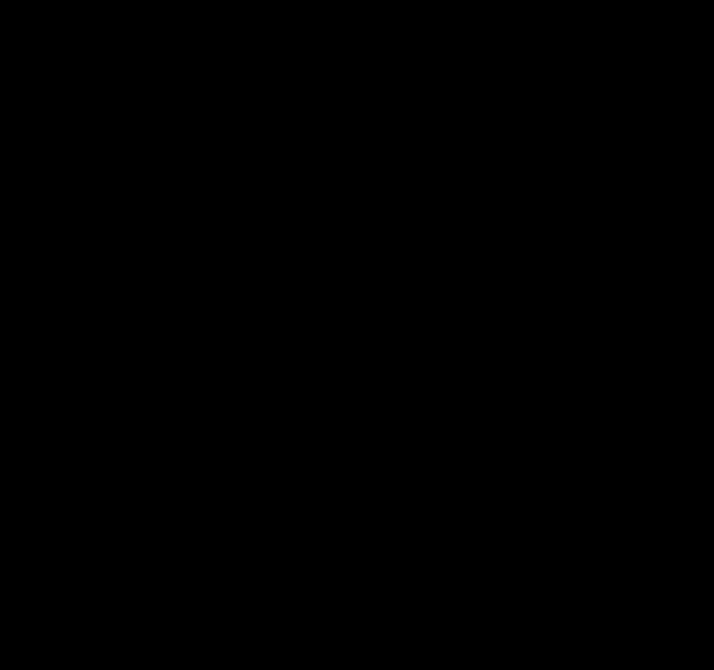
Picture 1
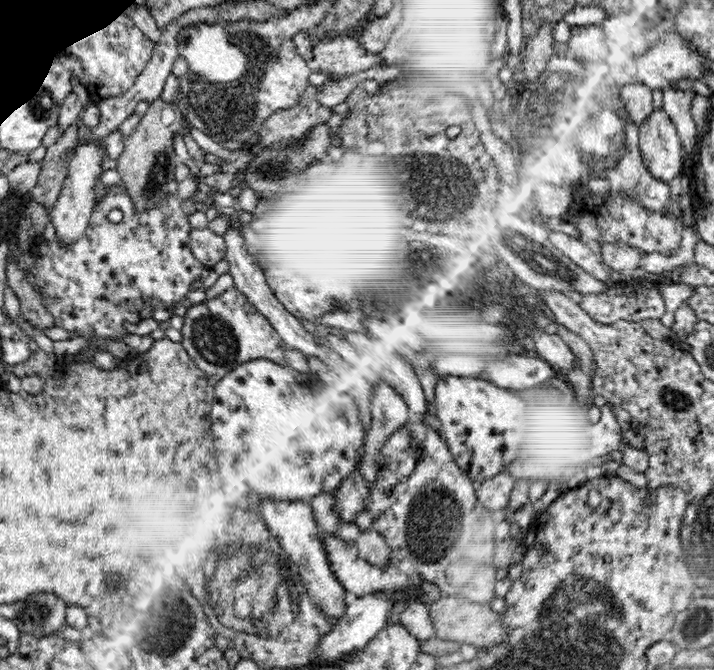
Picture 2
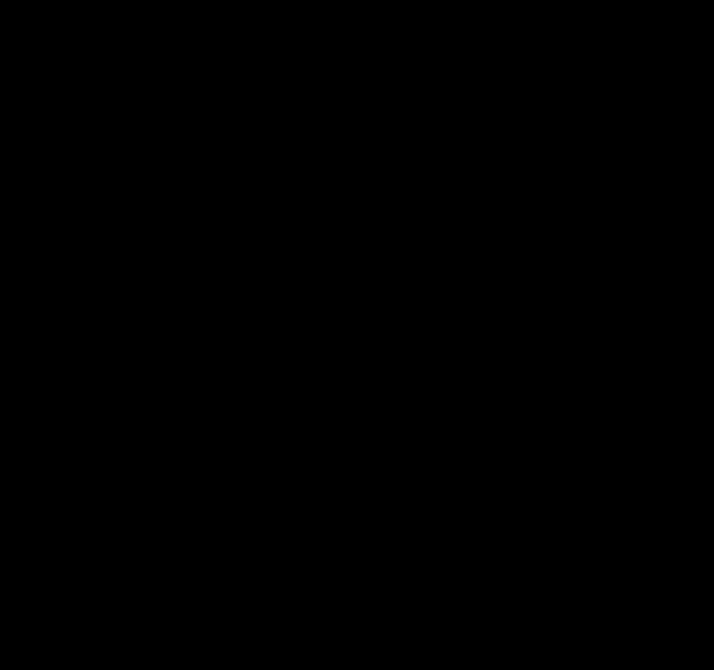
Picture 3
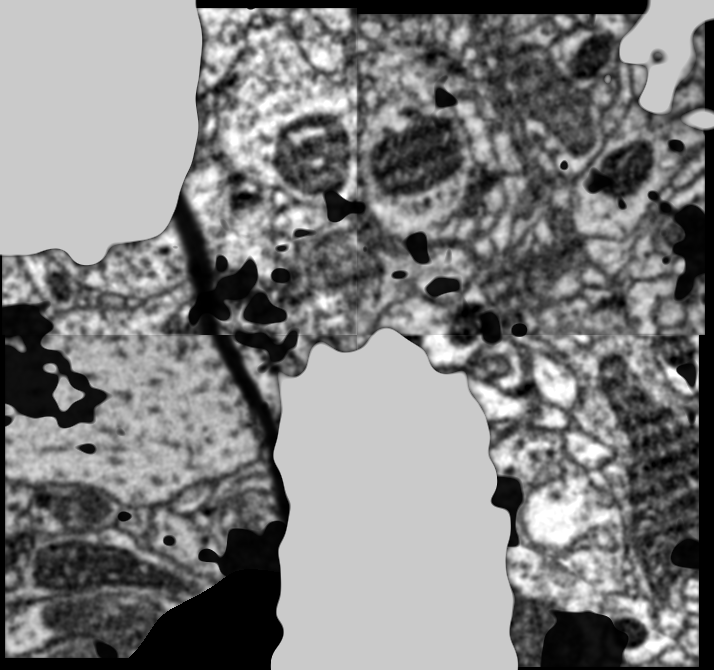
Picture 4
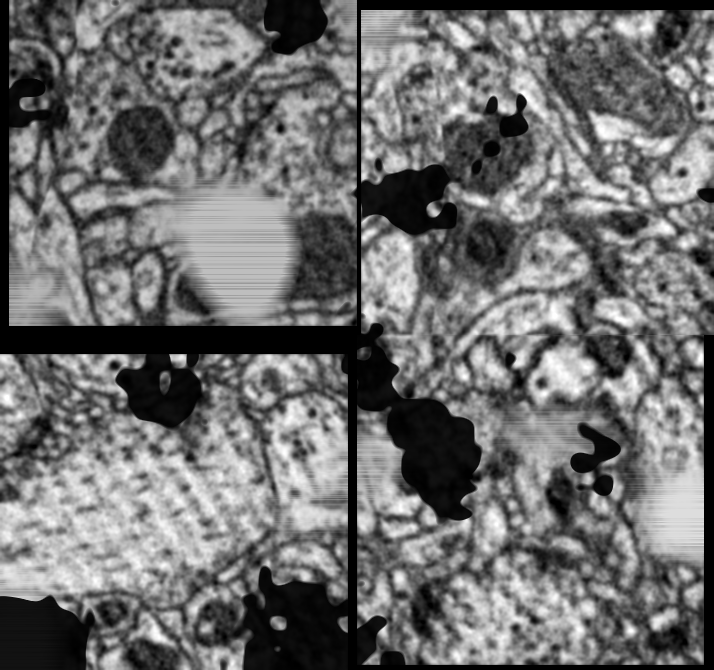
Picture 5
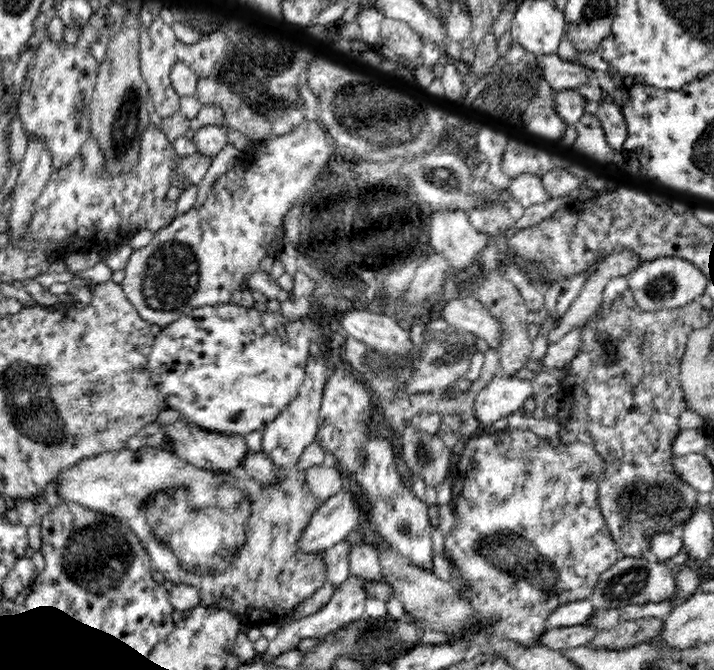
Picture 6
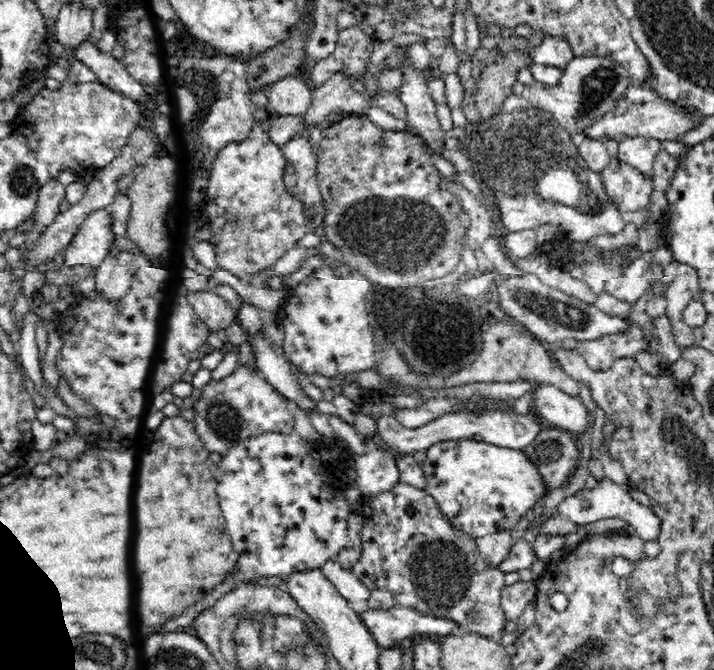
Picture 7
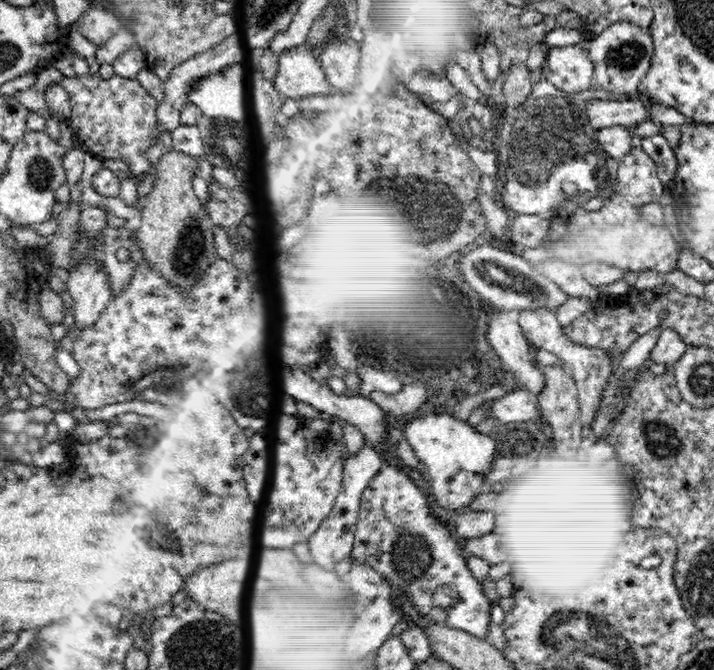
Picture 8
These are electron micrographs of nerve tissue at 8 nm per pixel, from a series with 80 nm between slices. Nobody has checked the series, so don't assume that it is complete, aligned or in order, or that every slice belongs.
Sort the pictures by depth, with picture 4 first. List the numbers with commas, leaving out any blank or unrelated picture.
4, 5, 7, 2, 8, 6

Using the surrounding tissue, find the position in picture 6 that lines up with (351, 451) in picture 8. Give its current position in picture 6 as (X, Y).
(307, 342)

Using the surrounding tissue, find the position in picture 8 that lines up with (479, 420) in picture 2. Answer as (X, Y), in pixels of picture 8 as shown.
(452, 458)

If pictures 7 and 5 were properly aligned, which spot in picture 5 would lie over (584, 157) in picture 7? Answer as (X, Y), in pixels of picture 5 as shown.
(668, 81)

